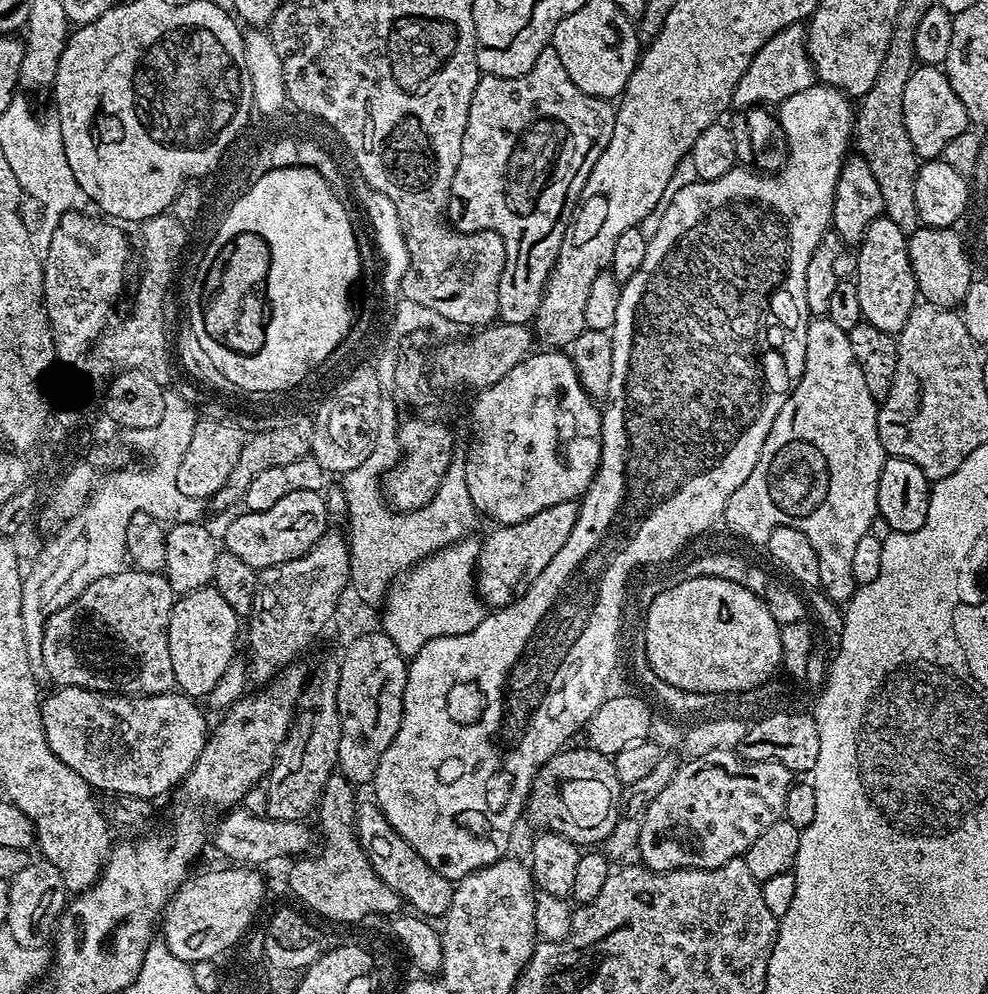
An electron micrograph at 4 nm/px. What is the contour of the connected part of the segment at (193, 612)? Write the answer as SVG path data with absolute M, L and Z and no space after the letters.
M209 586L193 592L185 592L172 605L168 637L170 638L170 662L174 662L176 688L185 696L207 697L218 686L218 678L226 674L226 666L237 655L236 635L242 632L241 617L230 610L226 598Z

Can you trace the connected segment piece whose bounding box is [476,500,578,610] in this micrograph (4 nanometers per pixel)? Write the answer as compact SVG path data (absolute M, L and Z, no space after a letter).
M577 501L558 502L537 516L526 518L517 524L502 524L493 527L488 537L483 537L478 569L478 595L489 609L505 608L516 599L518 593L530 585L550 566L550 558L566 546L566 538L576 525Z

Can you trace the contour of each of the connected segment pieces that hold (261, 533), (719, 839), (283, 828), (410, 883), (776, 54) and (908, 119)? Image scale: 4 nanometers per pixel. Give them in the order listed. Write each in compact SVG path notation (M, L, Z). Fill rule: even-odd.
M294 490L294 494L286 494L286 498L274 502L274 506L270 506L270 510L258 510L257 512L244 510L241 513L241 516L236 516L229 522L228 529L224 532L224 540L222 536L222 544L227 552L242 558L242 562L246 562L246 566L257 570L276 568L282 562L290 562L291 559L306 554L330 528L330 524L328 524L330 515L325 497L314 490Z
M727 748L685 759L670 786L646 810L638 845L643 867L654 872L717 868L743 857L766 826L784 819L786 794L793 783L794 773L786 766L745 760Z
M236 806L233 807L231 810L225 811L223 813L224 816L221 818L220 821L216 824L216 848L218 851L221 852L222 855L225 856L225 861L231 862L233 865L236 866L260 866L256 864L268 864L271 862L271 860L284 860L287 858L287 856L292 856L291 858L303 858L309 853L313 851L312 848L312 832L314 836L314 828L312 825L312 828L310 825L308 825L308 822L305 822L304 820L275 820L274 818L270 818L267 814L260 814L260 816L255 816L252 812L247 812L246 809L244 809L244 806Z
M375 802L357 803L355 826L356 840L360 843L360 848L366 854L368 861L372 863L378 878L382 878L386 886L390 886L399 894L401 901L407 907L408 904L412 907L409 909L413 913L424 918L443 917L450 906L453 881L446 879L443 873L434 870L430 862L421 858L418 850L414 850L414 846L410 846L410 842L406 842L406 838L402 838L402 834L398 834L394 826L390 826L386 814L382 814L382 810Z
M791 24L786 26L786 30L774 34L774 38L770 38L770 42L766 42L766 46L762 46L762 50L754 54L754 62L750 62L746 74L742 74L734 90L732 102L740 110L748 110L744 108L752 108L755 104L778 106L786 98L790 98L790 94L798 94L812 87L813 83L814 69L812 60L808 56L805 25Z
M940 66L913 68L910 82L906 82L906 91L902 94L902 114L906 134L910 134L910 142L921 161L943 157L947 144L970 128L966 106L958 102L958 94L954 94L947 74Z

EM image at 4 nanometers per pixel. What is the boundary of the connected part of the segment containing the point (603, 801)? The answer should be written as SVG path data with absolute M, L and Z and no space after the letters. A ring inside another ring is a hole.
M589 746L572 747L554 753L536 769L536 777L528 791L526 816L537 824L537 829L557 832L578 846L596 846L618 822L622 785L607 755Z

